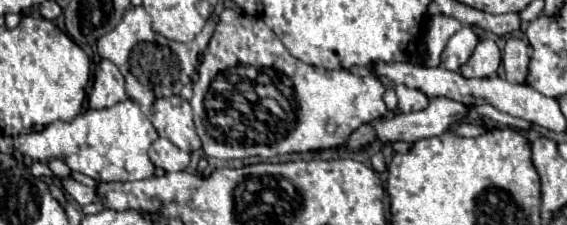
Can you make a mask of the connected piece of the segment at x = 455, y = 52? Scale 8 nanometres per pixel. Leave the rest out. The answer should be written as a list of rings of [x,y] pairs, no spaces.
[[[462,27],[456,35],[450,37],[450,41],[442,53],[442,65],[450,71],[458,71],[458,67],[464,65],[464,61],[468,61],[474,47],[478,45],[478,41],[480,41],[478,35],[470,27]]]

